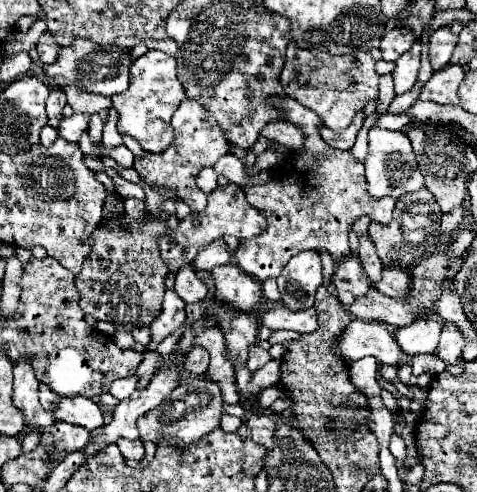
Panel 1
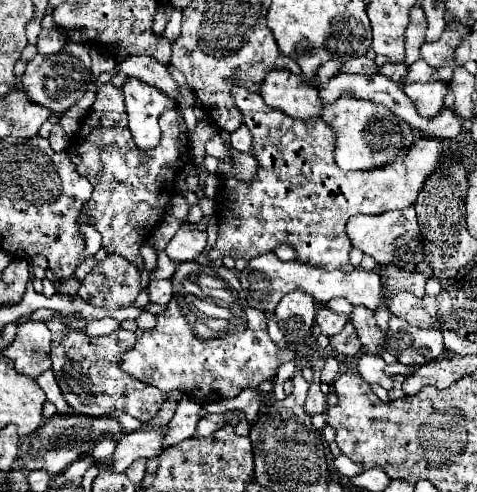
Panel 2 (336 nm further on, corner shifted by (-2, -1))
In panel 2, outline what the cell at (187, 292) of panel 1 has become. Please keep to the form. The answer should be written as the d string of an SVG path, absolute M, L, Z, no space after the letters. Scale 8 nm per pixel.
M171 279L167 281L151 281L149 283L149 301L151 303L161 303L161 305L167 305L173 297L173 291L171 291Z

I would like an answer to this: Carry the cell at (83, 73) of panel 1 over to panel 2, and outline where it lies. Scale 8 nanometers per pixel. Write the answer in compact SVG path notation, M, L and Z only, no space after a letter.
M67 43L63 47L63 51L51 55L51 57L37 55L33 61L29 61L27 69L21 77L21 87L23 87L23 91L27 91L31 101L35 101L55 113L65 113L87 93L91 81L93 81L93 73L91 73L91 57L89 57L87 45Z

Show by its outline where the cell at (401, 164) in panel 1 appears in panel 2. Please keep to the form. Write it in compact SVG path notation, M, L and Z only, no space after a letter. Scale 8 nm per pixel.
M343 93L341 99L331 105L323 105L323 121L337 131L335 163L343 171L373 171L375 167L383 167L395 161L399 153L409 151L417 141L411 125L393 115L387 107L355 99L349 93Z

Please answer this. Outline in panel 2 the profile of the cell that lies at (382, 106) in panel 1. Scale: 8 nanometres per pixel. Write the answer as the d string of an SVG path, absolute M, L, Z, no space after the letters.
M385 63L381 69L379 69L381 75L387 75L389 79L393 79L395 83L401 81L401 77L407 73L407 65L405 63Z

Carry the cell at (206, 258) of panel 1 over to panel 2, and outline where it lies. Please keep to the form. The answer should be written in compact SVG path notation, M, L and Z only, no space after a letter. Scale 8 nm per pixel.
M181 227L175 237L167 245L167 255L175 263L185 263L185 261L195 261L195 257L203 251L207 243L207 233L199 229L185 229Z

